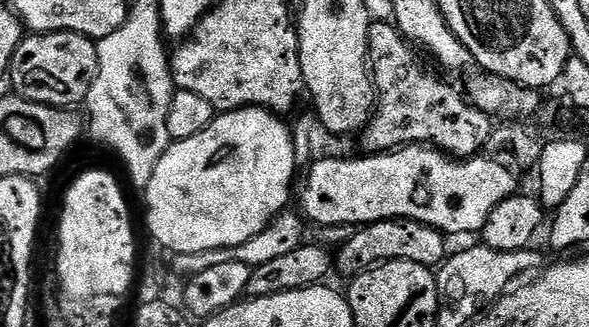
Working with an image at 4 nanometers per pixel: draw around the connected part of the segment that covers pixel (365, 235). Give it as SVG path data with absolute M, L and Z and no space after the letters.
M381 220L359 227L358 232L339 252L336 252L336 272L353 278L388 260L411 260L417 264L438 266L447 259L447 237L436 228L417 224L415 220Z

